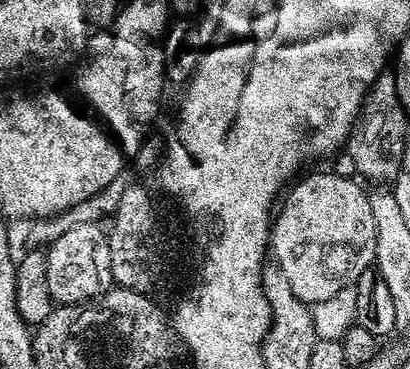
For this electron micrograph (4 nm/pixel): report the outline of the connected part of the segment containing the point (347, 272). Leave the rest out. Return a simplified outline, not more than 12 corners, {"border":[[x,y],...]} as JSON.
{"border":[[340,174],[290,189],[271,229],[313,306],[375,263],[369,193]]}

